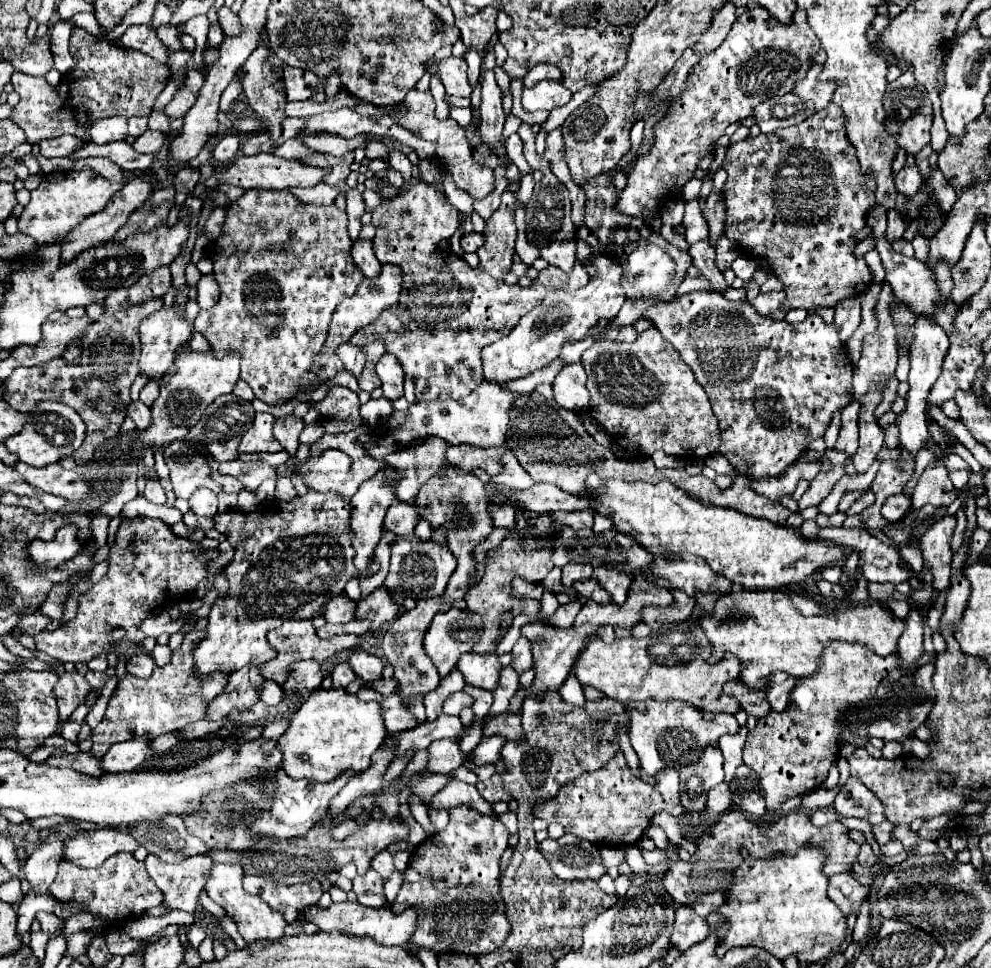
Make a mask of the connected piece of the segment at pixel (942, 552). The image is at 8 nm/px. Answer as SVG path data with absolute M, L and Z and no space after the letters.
M946 515L944 519L940 519L940 523L934 523L924 533L924 539L920 539L924 563L932 569L932 585L936 591L950 587L952 551L948 543L950 543L954 525L956 525L956 517Z

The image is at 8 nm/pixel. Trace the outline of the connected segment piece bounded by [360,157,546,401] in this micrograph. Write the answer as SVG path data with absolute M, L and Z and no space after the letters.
M506 157L504 164L494 169L494 191L484 199L474 201L474 211L478 211L484 219L492 215L482 232L485 241L477 251L479 266L476 269L448 251L438 251L438 241L458 228L460 211L442 191L436 191L434 185L418 179L404 195L384 199L382 205L372 211L372 225L378 229L372 239L374 253L382 263L400 265L404 281L400 301L388 307L372 325L360 329L360 337L364 337L362 345L374 339L384 341L386 351L396 355L404 373L416 381L418 401L432 401L440 397L460 399L476 389L482 381L482 343L494 343L506 337L520 317L546 295L544 285L522 287L504 283L504 275L512 265L516 243L516 197L512 191L507 191L509 182L505 177L510 163L512 161Z

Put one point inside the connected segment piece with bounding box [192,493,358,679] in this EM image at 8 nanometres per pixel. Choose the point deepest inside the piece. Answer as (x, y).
(265, 586)

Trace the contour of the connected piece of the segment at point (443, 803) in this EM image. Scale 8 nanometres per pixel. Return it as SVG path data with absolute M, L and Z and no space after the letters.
M452 779L452 783L448 783L448 787L444 787L444 791L436 795L436 799L432 799L432 809L448 809L454 805L464 805L464 803L466 805L470 803L474 809L478 809L484 815L494 815L492 805L478 793L478 789L458 779Z

